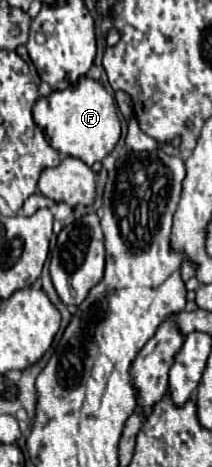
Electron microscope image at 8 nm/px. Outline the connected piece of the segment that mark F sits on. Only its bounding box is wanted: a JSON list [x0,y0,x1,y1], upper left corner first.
[33,76,121,166]

